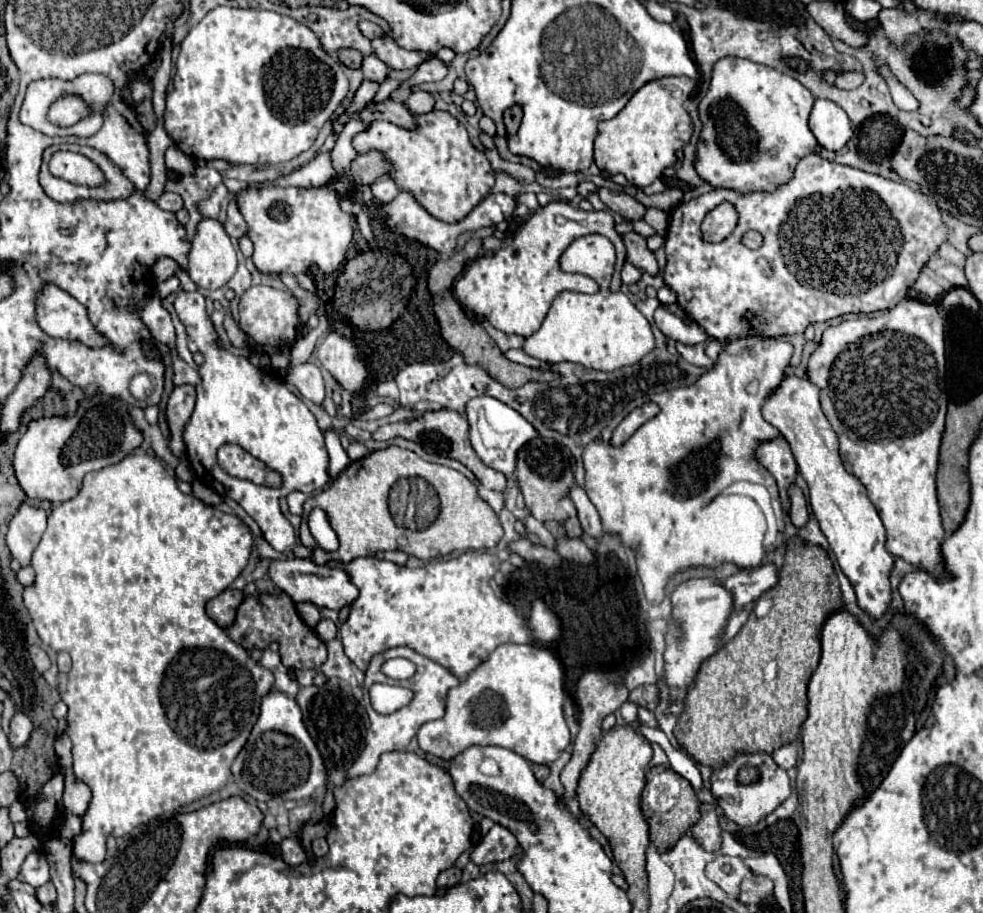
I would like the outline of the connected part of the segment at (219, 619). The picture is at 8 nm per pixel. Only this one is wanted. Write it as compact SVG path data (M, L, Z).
M226 589L220 595L216 595L214 599L208 601L206 605L206 613L210 615L210 619L222 627L222 629L230 629L234 619L236 619L236 611L238 605L242 603L244 593L242 591L234 591L234 589Z

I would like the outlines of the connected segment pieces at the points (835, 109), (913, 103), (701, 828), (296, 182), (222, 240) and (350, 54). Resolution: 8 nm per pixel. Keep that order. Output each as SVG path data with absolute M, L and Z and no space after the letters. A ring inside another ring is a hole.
M816 99L810 113L810 131L828 151L840 151L852 137L848 115L830 99Z
M882 67L882 69L880 69L880 73L888 77L888 85L890 85L892 97L896 99L896 105L898 105L898 107L902 107L902 109L906 109L906 111L914 111L914 109L918 107L918 101L914 99L914 95L912 95L906 87L902 87L902 85L900 85L900 83L898 83L890 73L888 73L888 69L886 69L886 67Z
M702 803L700 805L700 821L690 829L690 835L700 843L700 847L704 847L706 851L718 851L722 845L720 839L720 825L718 825L718 815L716 815L716 807L710 803Z
M322 153L316 159L312 159L308 165L300 167L298 171L290 173L290 175L280 175L276 179L272 179L272 185L294 185L294 187L322 187L328 185L336 179L336 171L330 165L330 153Z
M202 217L196 225L196 233L192 239L192 247L188 253L188 275L198 287L204 289L218 289L230 281L230 277L236 271L236 249L232 245L232 239L228 237L224 225L218 219Z
M338 49L338 59L350 69L358 69L362 65L362 55L354 49Z

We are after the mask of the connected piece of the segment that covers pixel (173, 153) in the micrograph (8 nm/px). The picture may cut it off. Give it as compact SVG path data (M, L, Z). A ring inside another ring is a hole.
M170 145L166 149L166 167L184 175L184 173L192 173L194 165L192 165L192 159L188 155L184 155L176 145Z

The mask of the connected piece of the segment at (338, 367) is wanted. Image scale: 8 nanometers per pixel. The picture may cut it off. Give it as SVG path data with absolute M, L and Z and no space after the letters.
M328 333L318 345L318 359L346 391L356 393L362 389L368 371L364 363L358 361L354 345L348 343L342 335Z

